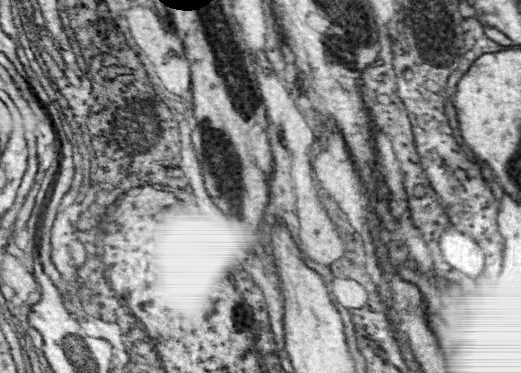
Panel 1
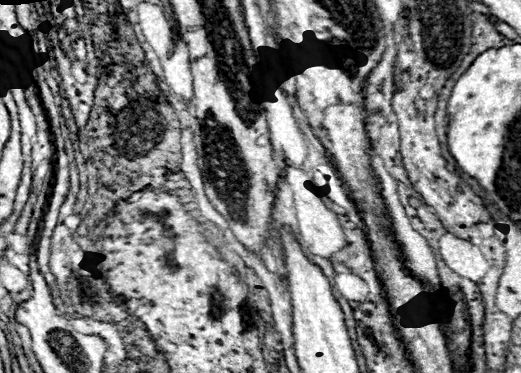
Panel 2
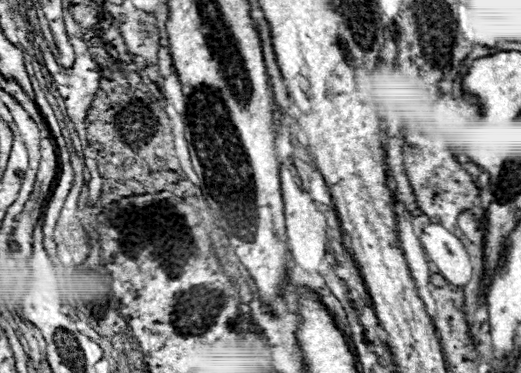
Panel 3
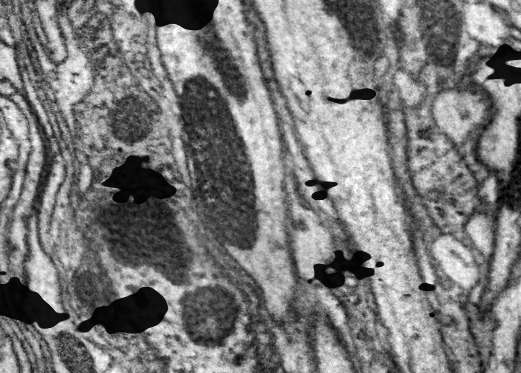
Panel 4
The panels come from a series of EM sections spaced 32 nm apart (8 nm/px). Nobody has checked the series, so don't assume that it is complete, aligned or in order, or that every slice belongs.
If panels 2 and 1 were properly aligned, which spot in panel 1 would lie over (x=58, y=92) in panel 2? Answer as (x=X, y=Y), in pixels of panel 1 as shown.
(x=52, y=92)

